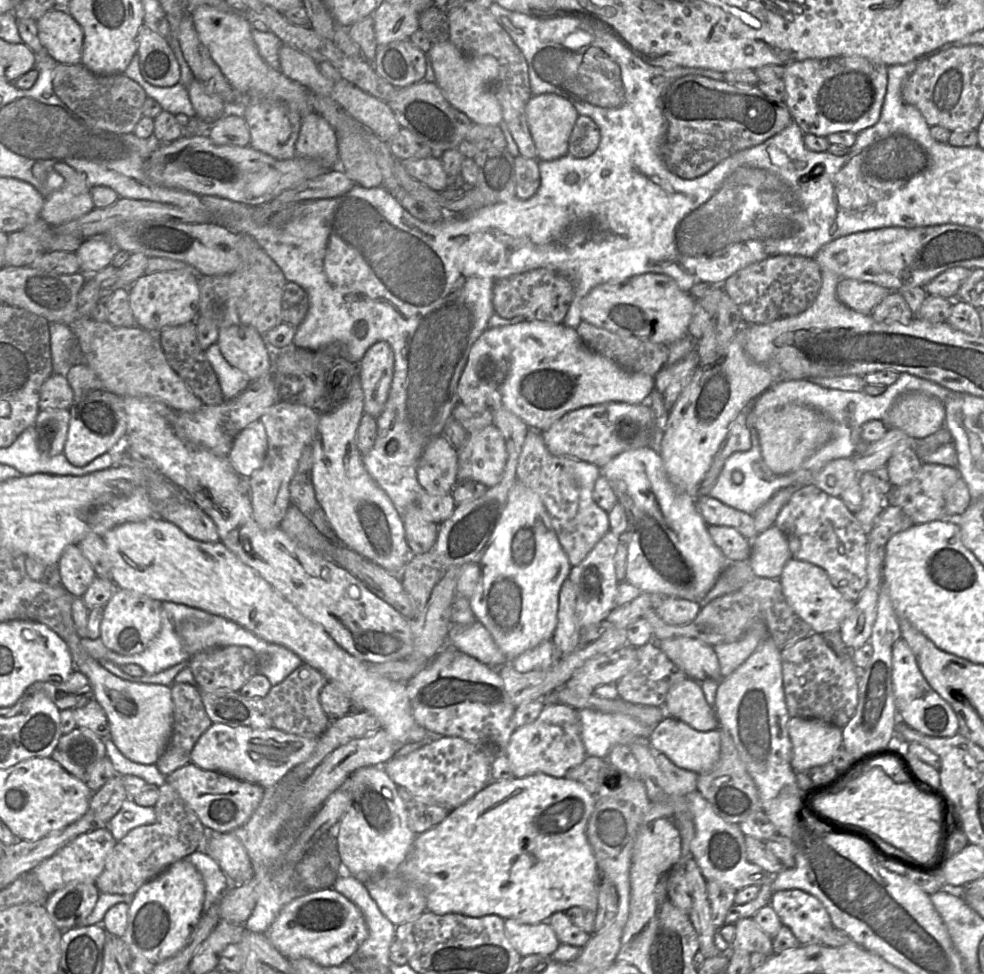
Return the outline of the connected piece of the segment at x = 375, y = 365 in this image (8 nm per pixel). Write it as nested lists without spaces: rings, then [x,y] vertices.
[[[378,341],[364,354],[359,374],[364,394],[364,413],[377,419],[387,402],[394,371],[394,352],[386,341]]]

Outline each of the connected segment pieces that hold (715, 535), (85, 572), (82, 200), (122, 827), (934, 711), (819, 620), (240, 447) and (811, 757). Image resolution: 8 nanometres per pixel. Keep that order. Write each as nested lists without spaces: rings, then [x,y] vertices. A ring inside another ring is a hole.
[[[709,525],[708,532],[728,562],[749,560],[752,541],[733,527]]]
[[[69,545],[63,550],[58,568],[61,584],[76,598],[86,593],[96,577],[93,567],[77,545]]]
[[[63,163],[54,169],[64,177],[64,184],[44,199],[40,217],[50,226],[65,224],[95,208],[84,173]]]
[[[132,799],[123,802],[119,812],[107,824],[107,828],[118,842],[131,830],[153,824],[156,820],[154,807],[141,807]]]
[[[903,638],[892,648],[892,688],[898,717],[912,729],[932,737],[951,737],[958,733],[959,722],[951,705],[927,682]]]
[[[789,559],[783,567],[779,581],[788,604],[816,633],[838,631],[854,609],[855,601],[846,599],[831,584],[827,572],[812,563]]]
[[[257,421],[235,438],[228,459],[233,469],[244,479],[262,467],[268,450],[268,440],[261,421]]]
[[[790,717],[787,729],[795,772],[831,762],[843,745],[842,729],[822,720]]]

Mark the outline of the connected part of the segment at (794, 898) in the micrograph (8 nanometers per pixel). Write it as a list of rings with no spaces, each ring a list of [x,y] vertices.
[[[803,890],[774,892],[770,905],[781,923],[792,931],[801,945],[821,944],[824,933],[833,927],[823,904]]]

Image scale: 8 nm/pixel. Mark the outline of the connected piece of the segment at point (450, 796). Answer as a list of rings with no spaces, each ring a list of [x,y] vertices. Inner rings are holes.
[[[431,736],[430,741],[427,741],[420,749],[403,757],[393,756],[381,767],[397,787],[406,789],[421,802],[452,811],[467,802],[493,781],[491,779],[491,763],[495,758],[484,753],[483,746],[475,746],[459,737]]]

